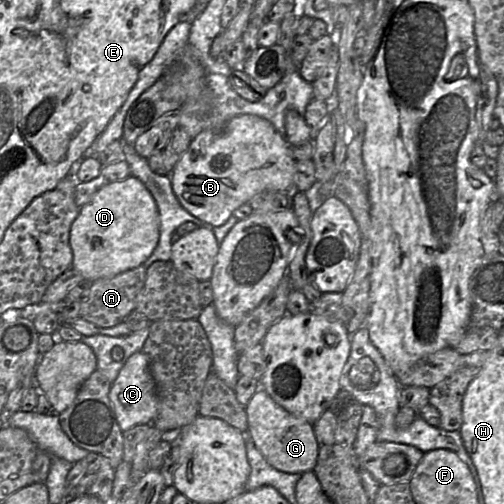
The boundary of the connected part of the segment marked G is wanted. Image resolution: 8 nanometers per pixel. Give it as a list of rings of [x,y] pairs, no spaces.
[[[263,388],[257,390],[245,407],[249,435],[272,467],[286,473],[313,471],[318,461],[318,443],[313,424],[289,413]]]

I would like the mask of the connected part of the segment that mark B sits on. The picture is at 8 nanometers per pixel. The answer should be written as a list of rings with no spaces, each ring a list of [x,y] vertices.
[[[242,114],[232,118],[220,129],[203,130],[191,140],[171,172],[172,190],[186,211],[204,222],[204,226],[214,228],[226,223],[238,207],[256,194],[268,191],[292,193],[296,190],[295,161],[285,136],[268,120],[252,114]]]

